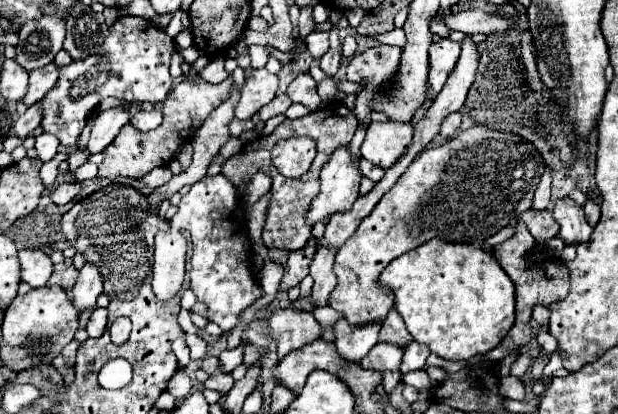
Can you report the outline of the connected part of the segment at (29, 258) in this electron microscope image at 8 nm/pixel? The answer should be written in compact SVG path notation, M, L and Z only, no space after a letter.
M19 250L21 260L21 280L31 288L41 288L47 284L53 264L51 258L41 250Z

